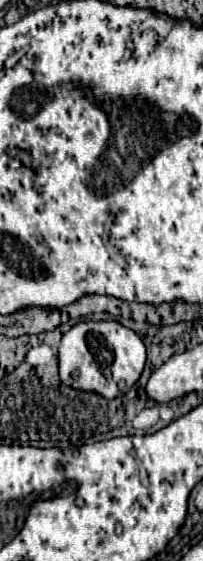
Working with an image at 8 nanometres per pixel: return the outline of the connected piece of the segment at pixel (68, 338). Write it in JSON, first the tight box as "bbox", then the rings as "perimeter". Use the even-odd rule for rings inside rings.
{"bbox":[59,321,145,399],"perimeter":[[[81,321],[61,337],[59,345],[59,377],[73,389],[95,391],[107,399],[115,399],[131,389],[145,367],[145,345],[141,337],[123,327],[119,321]]]}

